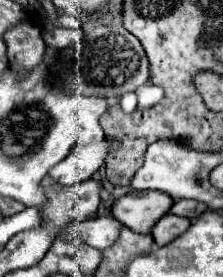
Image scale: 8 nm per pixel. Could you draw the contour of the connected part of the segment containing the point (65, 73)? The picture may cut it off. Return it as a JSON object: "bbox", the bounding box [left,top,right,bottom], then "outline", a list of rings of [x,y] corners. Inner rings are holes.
{"bbox":[47,25,149,99],"outline":[[[97,25],[85,35],[85,39],[73,47],[61,49],[53,63],[47,67],[47,83],[53,89],[65,93],[81,93],[85,97],[105,97],[121,99],[129,91],[137,91],[149,85],[149,59],[143,45],[125,27],[117,25]]]}

